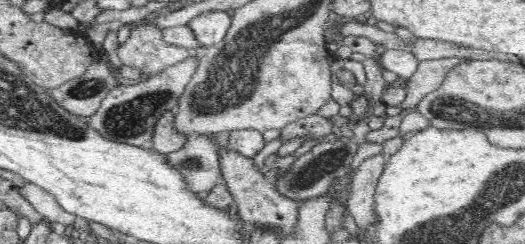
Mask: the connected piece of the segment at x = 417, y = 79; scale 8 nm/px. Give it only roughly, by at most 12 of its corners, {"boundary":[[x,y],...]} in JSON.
{"boundary":[[440,57],[417,61],[408,79],[402,107],[415,107],[433,92],[449,69],[467,57]]}

